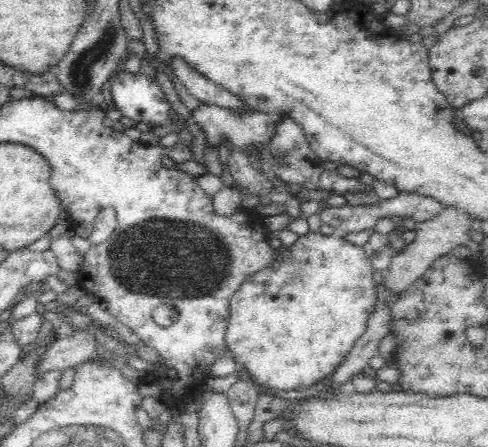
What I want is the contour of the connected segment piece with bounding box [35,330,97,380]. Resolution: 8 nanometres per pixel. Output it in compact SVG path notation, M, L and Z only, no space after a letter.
M76 332L72 338L57 340L51 344L37 365L37 380L44 374L54 371L64 371L65 369L75 369L81 363L85 363L89 358L97 357L95 346L96 337L92 334Z

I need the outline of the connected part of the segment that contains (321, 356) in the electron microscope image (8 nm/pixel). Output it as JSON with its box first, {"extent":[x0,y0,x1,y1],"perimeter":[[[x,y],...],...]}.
{"extent":[225,230,377,390],"perimeter":[[[320,230],[308,231],[305,235],[299,236],[296,242],[293,242],[287,249],[280,253],[276,260],[272,261],[270,266],[258,270],[251,274],[246,282],[240,285],[240,288],[232,295],[230,302],[230,317],[228,327],[225,334],[227,346],[234,354],[234,360],[239,366],[247,369],[252,378],[258,380],[262,384],[267,384],[272,389],[280,390],[303,390],[325,377],[328,377],[343,362],[350,350],[356,345],[360,336],[364,334],[370,320],[370,314],[374,312],[377,304],[376,283],[372,281],[373,266],[366,256],[363,247],[354,245],[344,238],[344,233],[335,233],[325,235]]]}

